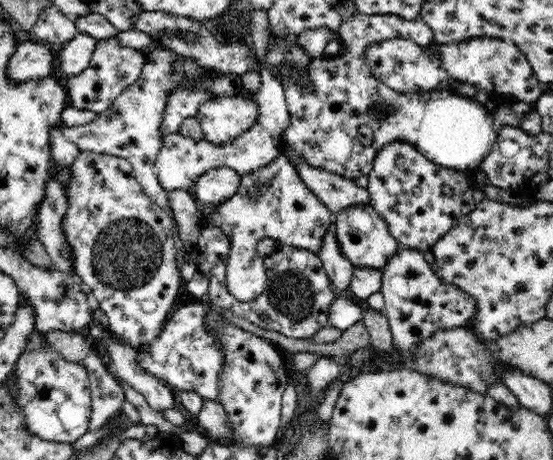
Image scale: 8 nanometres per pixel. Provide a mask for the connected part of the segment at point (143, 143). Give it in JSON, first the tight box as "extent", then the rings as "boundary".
{"extent":[62,45,250,213],"boundary":[[[162,45],[158,51],[146,53],[146,63],[144,63],[144,71],[140,75],[140,81],[132,83],[122,95],[118,95],[116,101],[104,113],[100,113],[100,117],[96,121],[80,125],[80,127],[64,127],[62,129],[64,137],[68,141],[72,141],[74,145],[78,145],[82,151],[94,151],[98,155],[114,155],[114,157],[128,159],[134,167],[134,175],[136,175],[138,183],[142,185],[144,193],[168,213],[172,213],[170,197],[168,197],[170,191],[166,191],[158,181],[156,159],[158,159],[158,153],[164,145],[162,141],[166,137],[166,135],[162,135],[162,121],[164,121],[164,113],[168,107],[168,95],[178,85],[198,85],[198,87],[210,91],[214,97],[250,95],[242,85],[242,77],[216,73],[216,71],[204,73],[198,83],[188,83],[180,73],[176,73],[176,55]]]}

